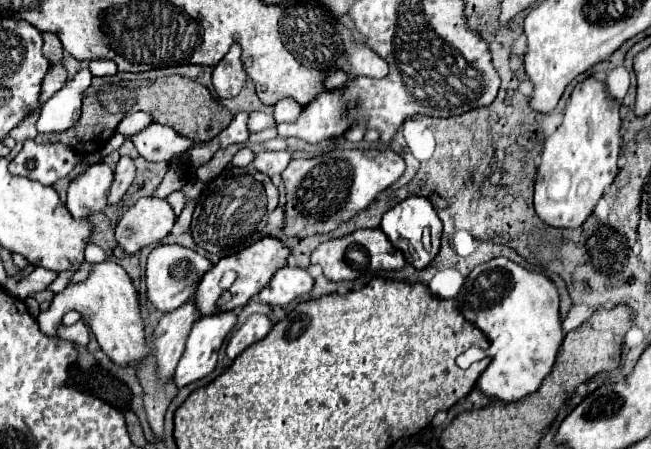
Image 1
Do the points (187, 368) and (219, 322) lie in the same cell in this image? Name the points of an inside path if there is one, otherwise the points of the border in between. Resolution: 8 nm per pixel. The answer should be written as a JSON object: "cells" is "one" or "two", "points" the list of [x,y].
{"cells":"one","points":[[197,338]]}

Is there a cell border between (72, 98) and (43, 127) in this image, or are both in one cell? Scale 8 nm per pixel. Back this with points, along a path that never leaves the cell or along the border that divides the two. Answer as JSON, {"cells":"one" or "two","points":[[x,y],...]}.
{"cells":"one","points":[[57,113]]}

